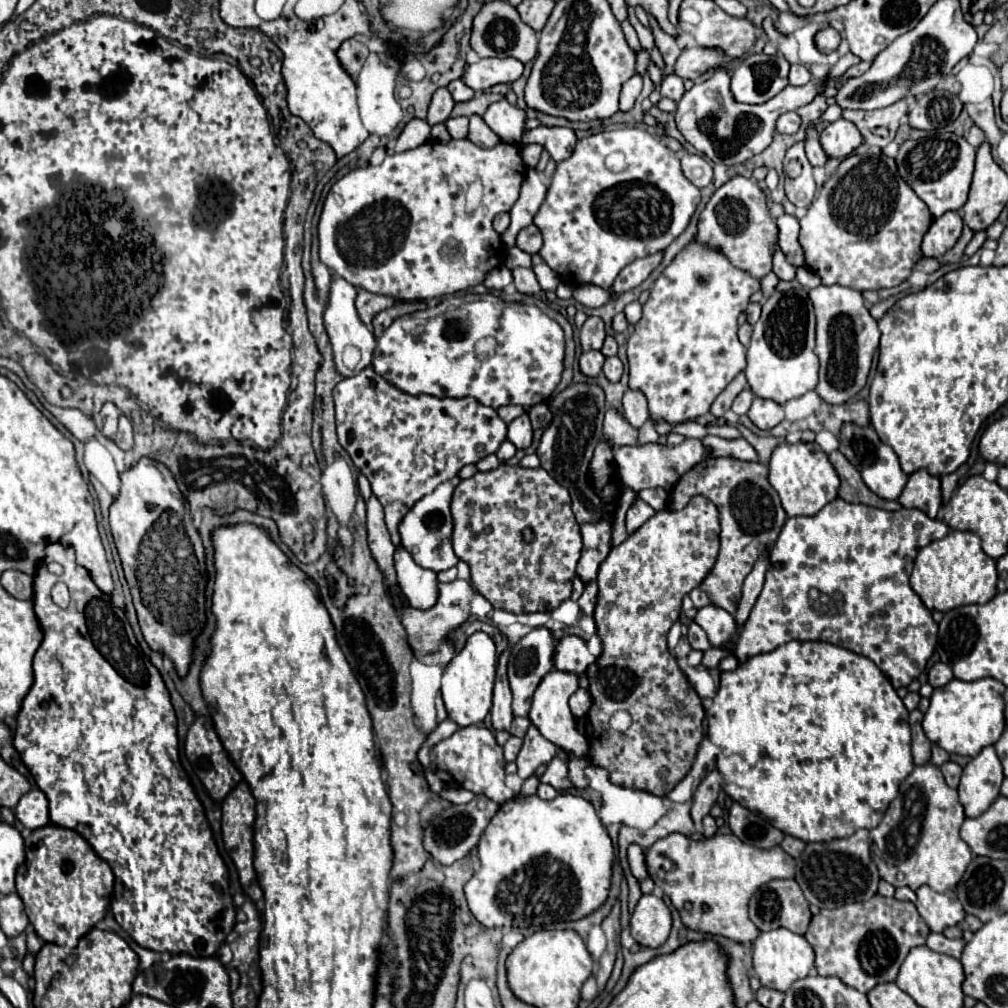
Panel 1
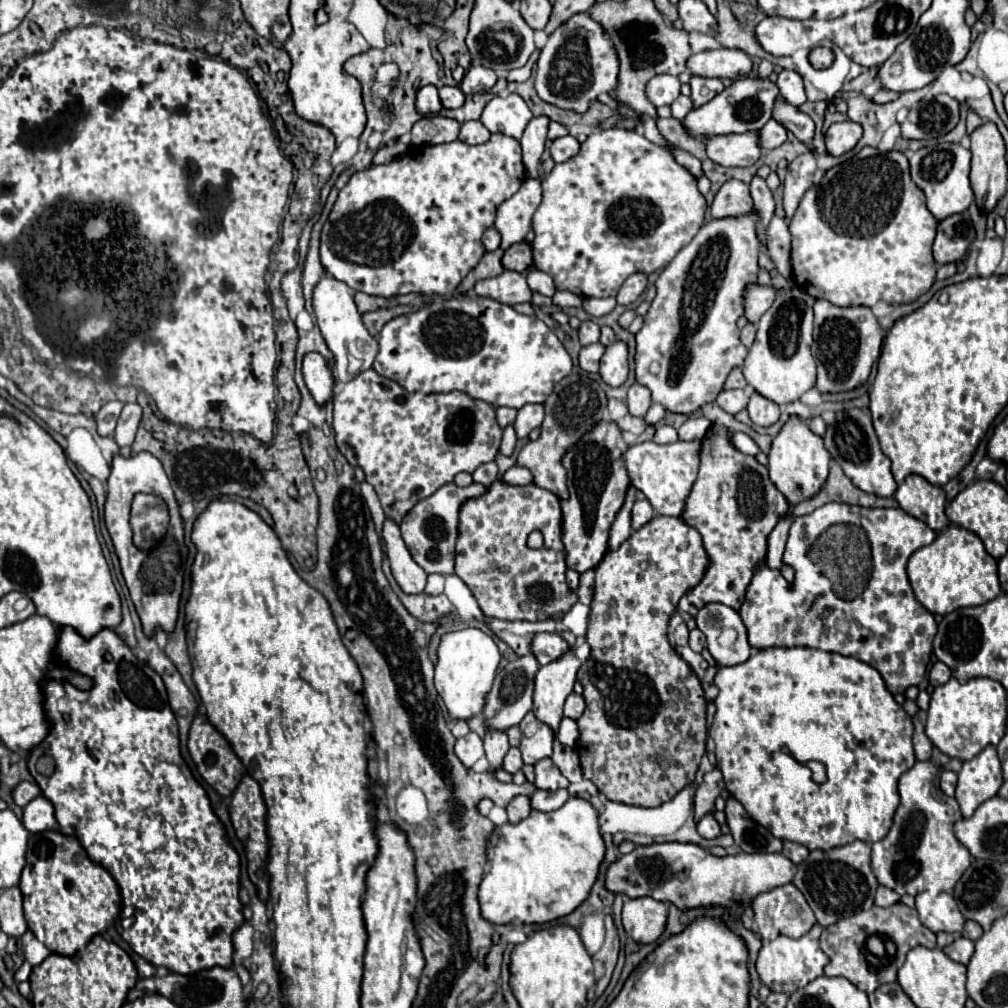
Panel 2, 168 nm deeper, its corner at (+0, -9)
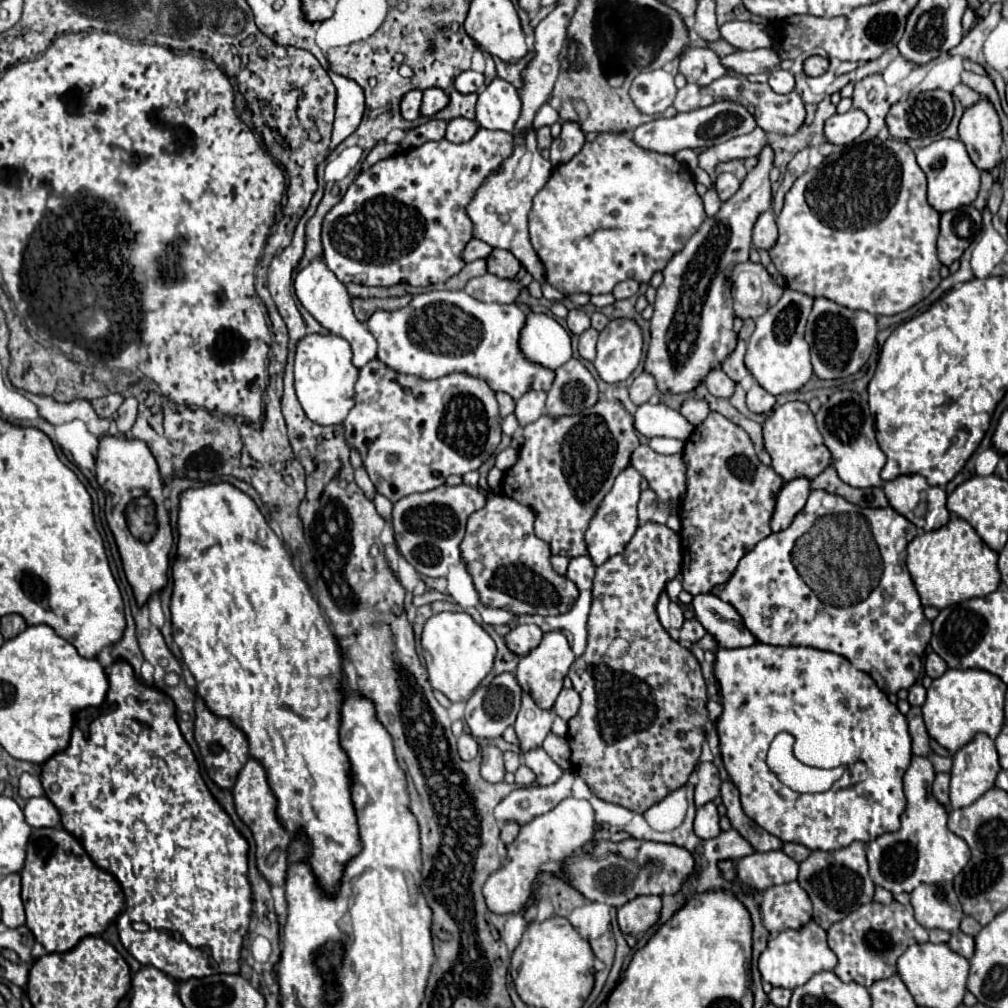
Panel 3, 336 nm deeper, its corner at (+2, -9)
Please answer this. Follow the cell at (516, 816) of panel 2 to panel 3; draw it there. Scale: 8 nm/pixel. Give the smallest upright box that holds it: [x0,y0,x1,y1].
[501,821,519,843]

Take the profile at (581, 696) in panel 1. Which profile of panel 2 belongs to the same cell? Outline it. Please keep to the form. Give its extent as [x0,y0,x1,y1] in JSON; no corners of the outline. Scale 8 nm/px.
[563,693,585,719]

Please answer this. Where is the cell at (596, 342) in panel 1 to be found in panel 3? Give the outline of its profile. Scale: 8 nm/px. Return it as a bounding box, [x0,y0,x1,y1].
[567,309,591,335]

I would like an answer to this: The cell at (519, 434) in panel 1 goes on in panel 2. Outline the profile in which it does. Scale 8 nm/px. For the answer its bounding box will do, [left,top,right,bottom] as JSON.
[513,403,545,439]

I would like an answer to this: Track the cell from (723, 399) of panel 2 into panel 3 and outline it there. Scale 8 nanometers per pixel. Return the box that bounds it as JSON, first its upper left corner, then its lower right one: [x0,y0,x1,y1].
[705,369,735,399]

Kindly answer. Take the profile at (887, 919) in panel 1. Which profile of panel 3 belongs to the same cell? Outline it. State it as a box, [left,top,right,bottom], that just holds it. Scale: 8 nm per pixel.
[827,901,929,987]

